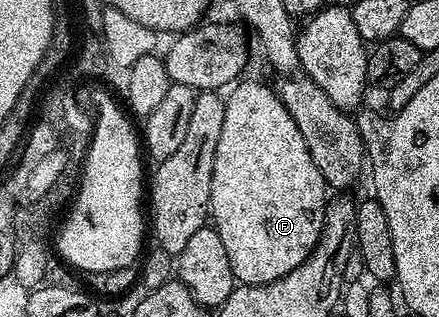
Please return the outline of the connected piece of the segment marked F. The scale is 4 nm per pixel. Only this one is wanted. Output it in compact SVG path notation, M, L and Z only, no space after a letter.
M238 82L225 99L209 214L227 249L234 280L254 287L279 281L307 261L323 229L327 188L280 94L265 83L245 82Z

